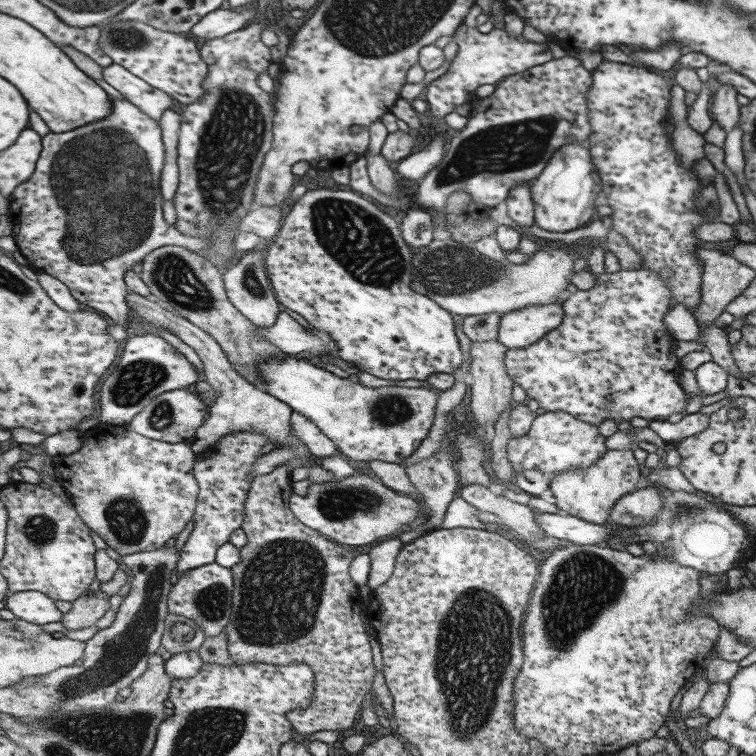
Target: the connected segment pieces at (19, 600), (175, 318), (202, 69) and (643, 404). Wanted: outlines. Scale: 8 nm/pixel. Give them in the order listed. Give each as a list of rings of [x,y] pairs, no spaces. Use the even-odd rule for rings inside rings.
[[[39,591],[15,592],[6,600],[7,608],[11,609],[19,619],[38,625],[62,621],[65,613],[59,609],[57,602],[46,593]]]
[[[130,292],[127,296],[127,302],[130,308],[137,312],[145,321],[152,323],[155,327],[167,329],[182,339],[187,345],[192,346],[205,364],[205,374],[202,379],[209,382],[215,392],[219,392],[217,401],[210,406],[210,416],[201,428],[198,428],[198,434],[194,441],[190,442],[190,447],[198,454],[202,451],[207,452],[215,444],[219,444],[227,434],[235,434],[235,432],[259,432],[261,436],[267,438],[269,448],[289,448],[295,450],[293,456],[303,462],[303,467],[307,467],[309,473],[307,480],[311,484],[323,484],[323,482],[331,482],[335,478],[331,472],[323,470],[319,461],[310,454],[308,448],[291,433],[290,416],[293,410],[290,405],[279,400],[278,397],[271,396],[264,390],[255,388],[253,384],[239,376],[227,360],[227,353],[222,346],[211,337],[203,328],[196,326],[193,322],[182,318],[181,315],[171,309],[165,308],[164,304],[158,299],[152,297],[141,296],[135,292]]]
[[[107,20],[99,23],[99,27],[99,44],[102,45],[103,52],[111,56],[115,63],[127,68],[145,82],[164,90],[185,105],[203,99],[206,92],[203,82],[209,74],[209,66],[199,56],[202,44],[195,42],[195,35],[163,31],[155,28],[153,24],[137,20]]]
[[[621,270],[595,276],[595,283],[588,290],[566,294],[561,302],[565,317],[554,331],[531,346],[506,349],[503,359],[507,375],[525,391],[526,400],[535,399],[539,408],[546,412],[567,412],[575,420],[599,425],[603,420],[625,422],[630,418],[647,421],[665,421],[669,414],[685,410],[685,396],[679,384],[671,384],[669,368],[675,368],[675,356],[671,352],[673,337],[663,325],[671,288],[663,284],[659,274],[651,270]]]

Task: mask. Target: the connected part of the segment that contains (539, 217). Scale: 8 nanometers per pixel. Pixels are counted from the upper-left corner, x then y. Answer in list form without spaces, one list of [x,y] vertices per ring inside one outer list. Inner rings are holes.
[[[589,142],[559,147],[550,155],[549,162],[530,183],[533,198],[534,224],[545,232],[569,232],[583,226],[593,214],[593,200],[600,192],[599,176],[591,160]]]

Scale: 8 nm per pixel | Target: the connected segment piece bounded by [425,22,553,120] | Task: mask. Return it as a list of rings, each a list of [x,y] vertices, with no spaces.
[[[461,22],[453,34],[457,44],[457,53],[448,69],[440,77],[427,83],[425,88],[425,103],[429,106],[432,118],[438,120],[445,114],[454,111],[453,108],[474,97],[474,90],[482,84],[495,84],[497,80],[521,74],[532,66],[539,66],[552,58],[551,52],[544,43],[525,40],[522,35],[511,37],[505,29],[493,27],[487,34],[481,34],[476,27],[470,27]]]

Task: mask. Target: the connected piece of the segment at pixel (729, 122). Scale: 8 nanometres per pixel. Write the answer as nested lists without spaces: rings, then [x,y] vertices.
[[[718,83],[714,91],[714,99],[709,108],[713,114],[711,120],[717,122],[725,132],[731,131],[741,118],[741,106],[735,101],[737,93],[729,83]]]

